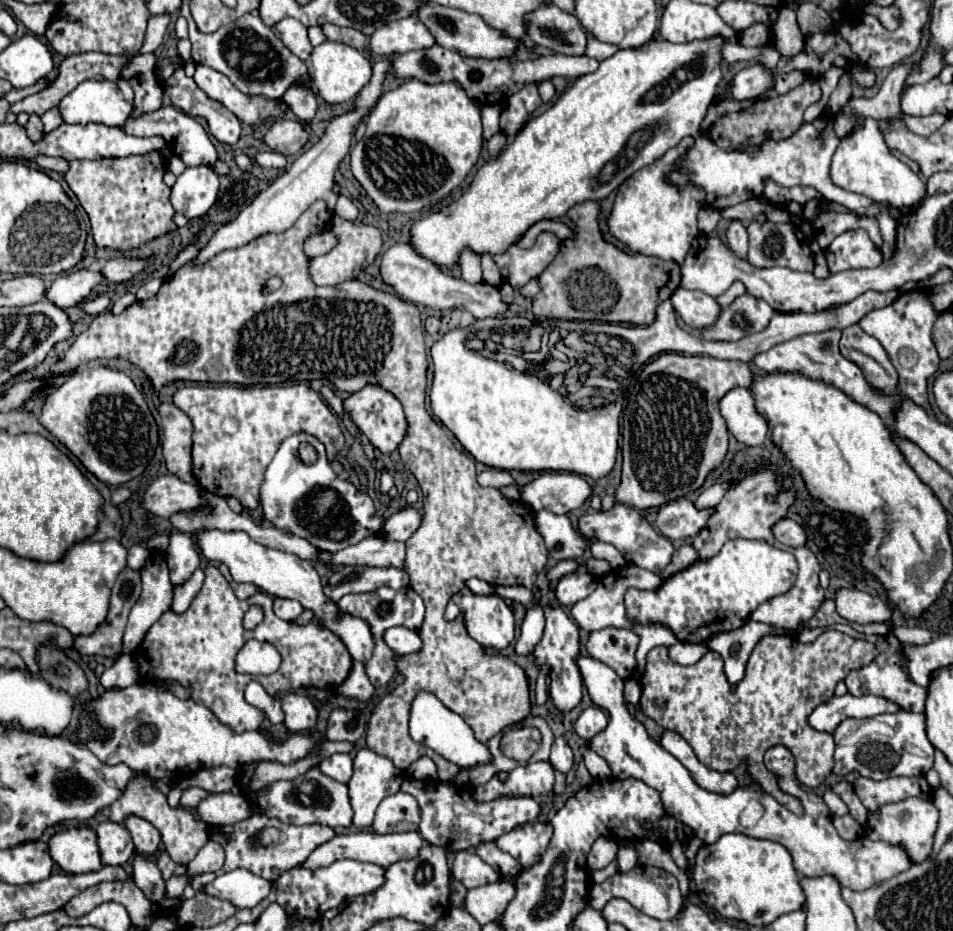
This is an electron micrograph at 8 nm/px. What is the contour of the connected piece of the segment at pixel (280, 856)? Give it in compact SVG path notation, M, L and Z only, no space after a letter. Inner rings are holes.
M253 814L249 820L243 820L243 822L233 824L233 826L215 826L215 828L209 830L209 836L225 848L225 866L219 872L195 876L193 882L191 882L195 892L203 892L205 886L209 882L213 882L219 874L235 870L235 868L245 868L245 870L269 880L269 882L275 882L283 872L287 872L295 866L301 866L315 848L329 842L335 836L335 830L329 828L329 826L321 826L321 824L295 826L295 824L287 824L287 822L281 822L281 820L263 816L263 814ZM267 828L277 828L279 830L279 840L275 844L265 842L265 830Z

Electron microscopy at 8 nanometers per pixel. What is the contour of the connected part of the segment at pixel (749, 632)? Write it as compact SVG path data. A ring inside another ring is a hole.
M747 620L741 628L731 630L731 632L719 632L713 634L707 640L707 646L715 652L719 652L725 660L725 674L729 684L739 684L745 676L745 668L747 668L747 660L753 652L753 648L759 644L759 640L763 636L799 636L801 630L791 632L785 628L777 628L765 622L755 622L755 620Z

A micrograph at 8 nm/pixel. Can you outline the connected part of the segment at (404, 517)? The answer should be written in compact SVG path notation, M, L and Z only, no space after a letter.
M407 506L399 512L395 512L393 516L389 516L387 520L387 528L385 528L385 538L389 540L409 540L411 534L415 534L415 530L419 528L421 524L421 514L413 508L413 506Z

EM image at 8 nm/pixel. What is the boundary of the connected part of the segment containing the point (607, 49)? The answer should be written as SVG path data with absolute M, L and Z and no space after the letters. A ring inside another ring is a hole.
M591 40L591 44L587 44L587 56L595 58L599 62L611 58L615 52L619 52L619 48L615 44L605 44L599 40Z

